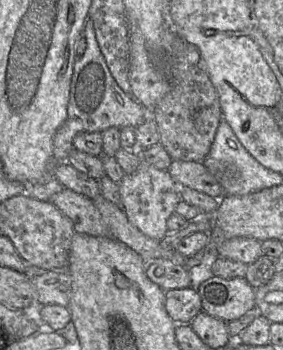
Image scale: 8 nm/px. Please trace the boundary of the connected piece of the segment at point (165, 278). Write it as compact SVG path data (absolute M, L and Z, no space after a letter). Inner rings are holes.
M157 259L146 264L147 277L164 291L191 287L191 277L184 263Z

